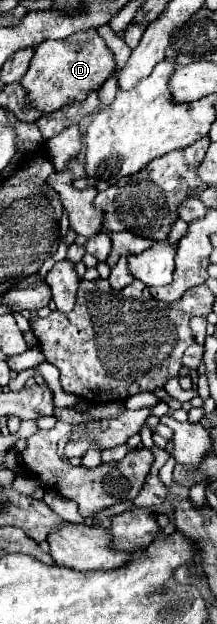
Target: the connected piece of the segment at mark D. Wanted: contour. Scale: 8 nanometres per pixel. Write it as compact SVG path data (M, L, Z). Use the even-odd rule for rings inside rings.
M90 29L90 39L78 41L76 35L66 39L42 41L32 57L28 73L22 77L22 87L28 91L28 105L44 113L52 113L70 101L80 101L88 91L102 85L114 71L114 55L106 47L96 29Z

